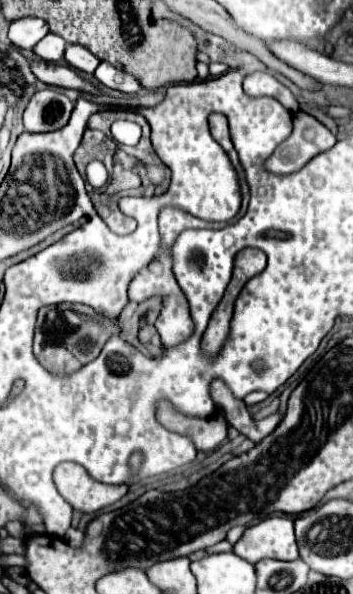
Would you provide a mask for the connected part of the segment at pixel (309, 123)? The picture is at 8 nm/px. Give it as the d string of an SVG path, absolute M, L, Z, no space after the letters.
M299 111L293 119L293 133L265 161L265 171L275 175L295 173L321 151L327 151L327 127Z

